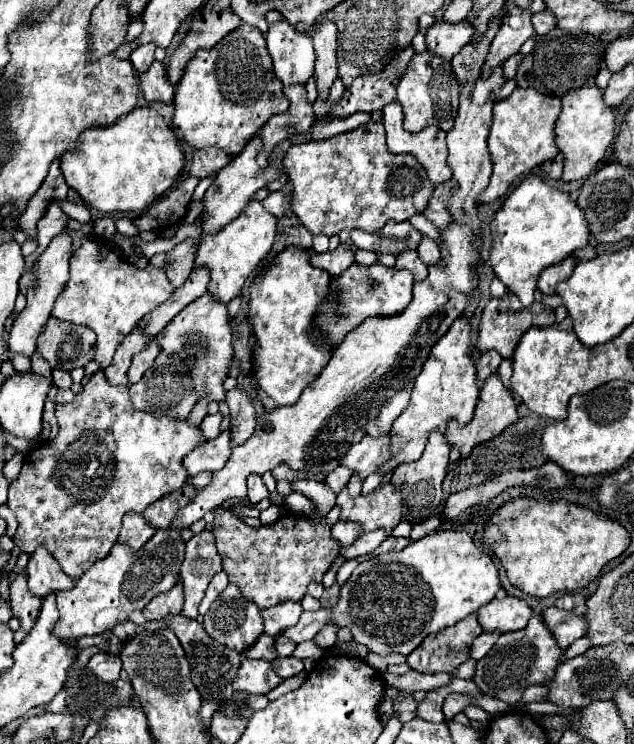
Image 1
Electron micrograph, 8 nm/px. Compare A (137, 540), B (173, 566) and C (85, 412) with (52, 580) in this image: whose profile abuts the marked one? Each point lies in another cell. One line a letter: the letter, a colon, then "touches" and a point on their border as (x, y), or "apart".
A: apart
B: touches (67, 589)
C: touches (55, 561)

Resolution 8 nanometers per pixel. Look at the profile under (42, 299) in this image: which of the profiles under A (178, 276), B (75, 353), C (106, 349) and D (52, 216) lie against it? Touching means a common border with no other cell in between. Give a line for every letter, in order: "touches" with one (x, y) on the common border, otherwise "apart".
A: apart
B: touches (40, 332)
C: touches (63, 284)
D: touches (50, 242)

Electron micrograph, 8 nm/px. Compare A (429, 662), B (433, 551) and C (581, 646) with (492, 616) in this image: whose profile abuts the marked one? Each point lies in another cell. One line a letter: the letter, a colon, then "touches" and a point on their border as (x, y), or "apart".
A: touches (479, 622)
B: touches (484, 604)
C: apart

